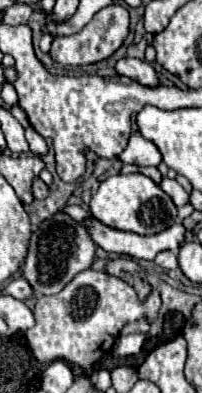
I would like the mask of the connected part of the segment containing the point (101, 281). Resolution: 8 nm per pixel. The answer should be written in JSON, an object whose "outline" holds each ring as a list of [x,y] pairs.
{"outline":[[[85,270],[85,272],[79,272],[59,294],[41,296],[37,300],[37,306],[33,310],[37,324],[33,328],[29,328],[25,336],[27,336],[31,352],[35,354],[35,358],[39,362],[67,360],[71,364],[77,364],[77,366],[89,370],[89,368],[93,368],[93,364],[97,364],[105,354],[109,354],[113,350],[113,346],[119,338],[119,332],[125,324],[137,322],[141,318],[145,318],[149,324],[153,324],[159,314],[159,308],[161,308],[159,292],[157,292],[157,300],[139,300],[135,288],[129,286],[127,282],[123,282],[121,278],[115,278],[105,272],[97,272],[97,270]]]}

